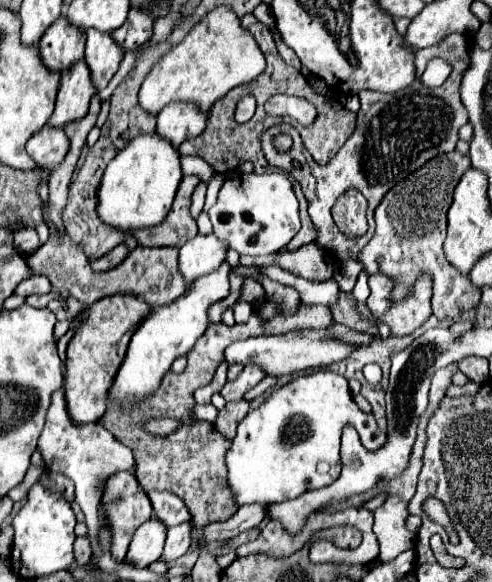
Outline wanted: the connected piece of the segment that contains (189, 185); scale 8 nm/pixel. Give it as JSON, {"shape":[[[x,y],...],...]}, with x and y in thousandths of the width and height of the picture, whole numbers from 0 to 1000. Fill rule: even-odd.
{"shape":[[[400,302],[372,306],[372,313],[360,326],[352,357],[339,368],[339,375],[331,378],[331,385],[311,388],[311,392],[266,395],[266,405],[274,405],[283,423],[299,423],[299,426],[372,423],[376,416],[388,412],[388,405],[402,400],[396,375],[384,368],[384,354],[388,354],[388,333],[404,313],[409,309]]]}

